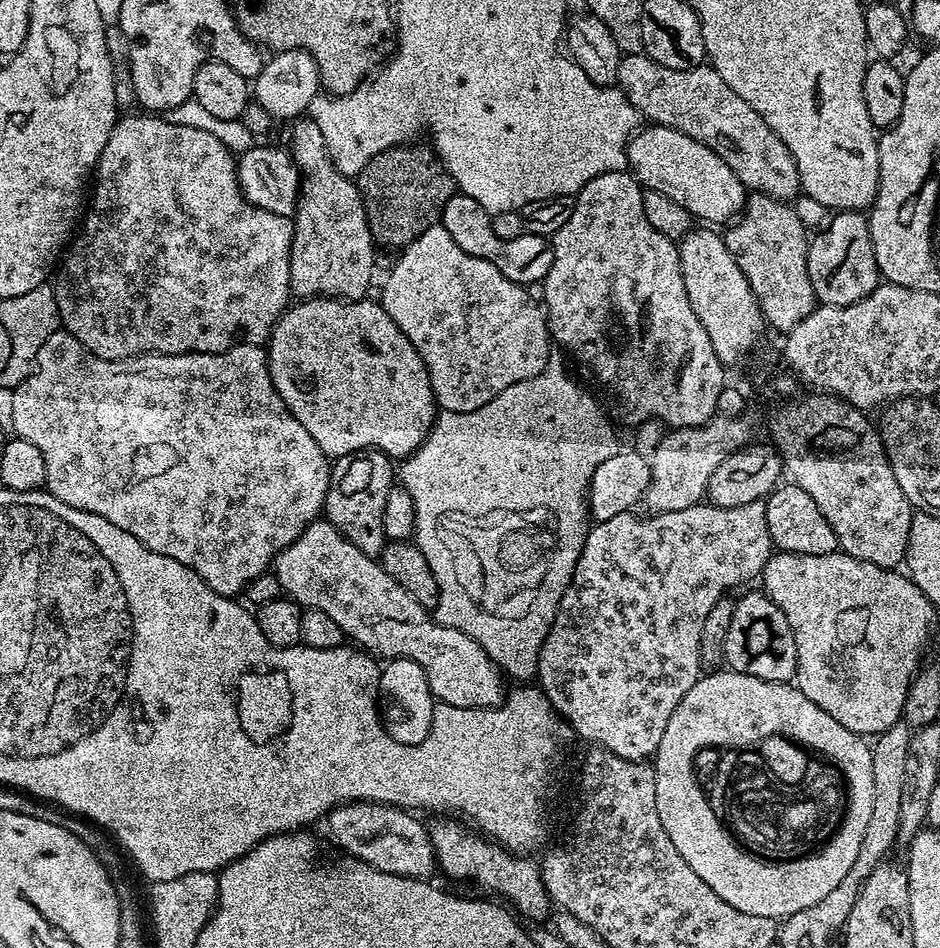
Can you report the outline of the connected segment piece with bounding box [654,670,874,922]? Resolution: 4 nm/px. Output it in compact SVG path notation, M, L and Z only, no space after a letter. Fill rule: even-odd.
M712 670L707 674L701 675L700 681L694 686L690 686L690 690L686 690L686 698L682 698L682 702L678 702L678 706L674 706L674 714L670 714L670 718L666 722L666 734L662 734L662 742L658 742L658 750L654 757L654 767L656 769L656 793L658 794L658 818L662 818L662 826L666 826L666 834L670 834L670 842L674 842L674 847L678 849L678 854L682 854L682 858L686 858L686 866L690 866L690 870L694 870L694 874L698 874L698 878L702 878L702 882L706 882L706 886L710 886L710 890L714 890L714 894L718 894L718 898L722 898L722 902L730 902L730 906L734 906L734 910L742 910L742 914L758 914L762 918L770 918L771 920L780 922L785 917L796 914L806 907L813 906L814 903L821 901L842 881L850 866L858 857L858 849L861 847L862 838L866 833L866 826L869 825L870 814L873 813L874 803L874 783L873 783L873 763L871 761L872 744L865 737L860 736L854 730L846 730L846 726L842 726L842 722L838 722L835 718L830 718L830 714L826 714L826 710L822 710L822 706L814 706L814 702L810 702L810 698L806 698L806 694L802 694L799 688L791 683L770 682L762 678L754 678L750 674L742 674L741 672L733 672L731 670ZM767 736L784 736L787 740L792 740L799 744L802 748L807 748L809 752L832 761L840 774L844 778L846 785L846 807L844 810L844 818L840 821L840 827L836 829L835 834L828 839L828 843L809 852L807 856L797 856L795 860L761 860L760 857L752 855L746 848L740 847L739 843L734 839L731 832L720 823L720 820L714 814L712 809L712 801L700 789L700 784L696 781L696 772L692 769L692 763L696 760L696 755L703 748L720 748L719 750L743 750L752 747L754 744L760 743Z

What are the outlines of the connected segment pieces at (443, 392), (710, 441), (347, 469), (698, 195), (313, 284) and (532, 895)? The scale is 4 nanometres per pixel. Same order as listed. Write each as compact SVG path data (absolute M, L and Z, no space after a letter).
M441 224L414 238L397 256L400 257L396 265L384 280L382 303L398 330L402 330L414 350L418 350L430 374L437 409L445 412L478 410L478 406L486 406L486 402L498 398L506 386L526 382L526 378L534 378L534 374L542 374L549 367L548 318L537 297L535 300L525 285L510 282L498 266L458 250L454 238L446 234Z
M717 415L700 428L677 428L667 434L669 436L650 452L650 482L643 503L648 504L647 511L652 514L686 510L701 503L708 491L710 474L718 470L718 462L753 439L751 426L740 416Z
M366 448L349 456L335 457L332 464L332 485L328 487L323 515L346 539L358 546L362 554L376 558L384 549L386 537L382 530L382 514L386 494L394 483L394 464L384 452Z
M644 126L628 141L628 168L644 188L658 190L673 202L678 202L689 217L708 226L727 225L744 210L746 189L744 183L702 142L694 142L686 134L673 128Z
M297 119L291 128L290 155L302 173L290 252L290 286L293 297L327 296L346 301L363 300L369 295L372 263L376 260L377 249L370 234L357 181L353 177L343 176L334 166L322 138L322 130L318 130L311 119Z
M436 818L433 820L436 821L427 825L428 840L432 843L441 873L444 871L452 880L469 880L470 883L477 884L478 887L485 888L488 892L493 892L493 894L488 893L493 897L501 896L501 898L496 897L501 901L509 900L509 902L504 902L511 905L525 921L543 921L540 919L547 914L548 908L550 909L550 901L540 877L537 861L528 860L532 858L524 854L517 854L505 848L503 844L497 844L477 834L471 827L461 823L459 819Z

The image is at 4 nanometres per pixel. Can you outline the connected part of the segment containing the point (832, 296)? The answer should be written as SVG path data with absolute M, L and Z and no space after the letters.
M837 211L808 241L808 273L810 286L814 286L814 294L820 304L826 306L854 306L854 302L862 302L874 289L882 283L878 270L878 262L874 258L874 242L870 242L870 226L868 217L863 211Z

